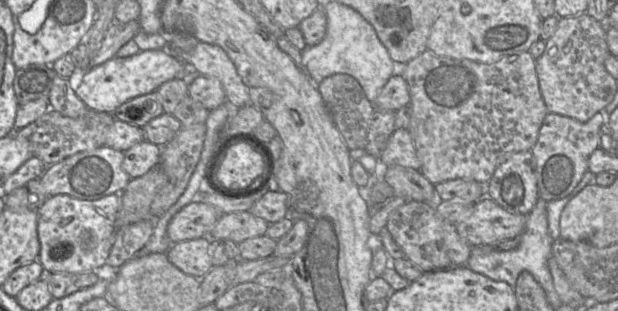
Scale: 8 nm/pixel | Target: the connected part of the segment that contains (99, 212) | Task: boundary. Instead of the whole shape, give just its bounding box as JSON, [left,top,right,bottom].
[37,194,120,274]

